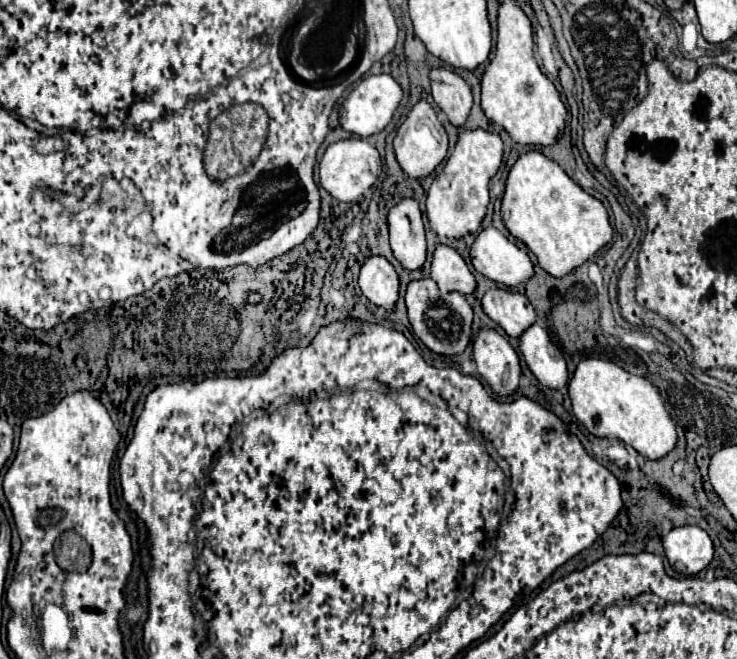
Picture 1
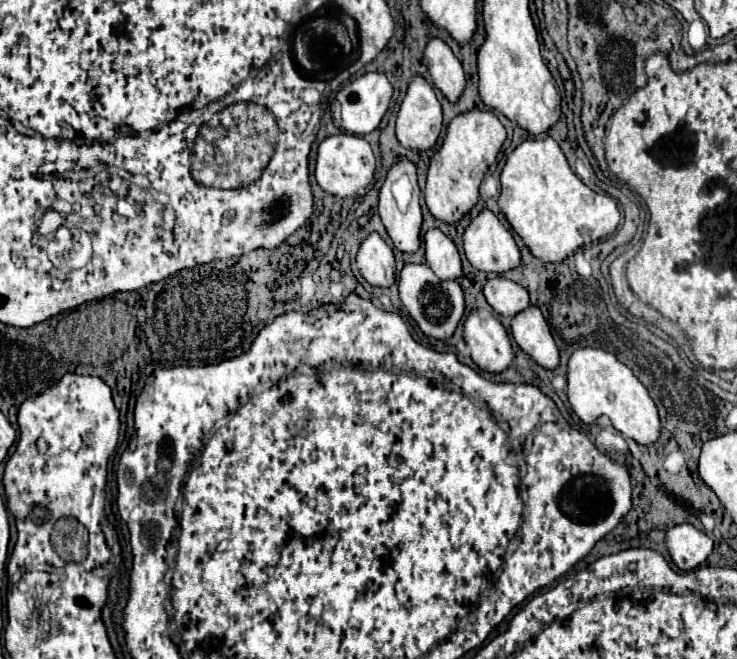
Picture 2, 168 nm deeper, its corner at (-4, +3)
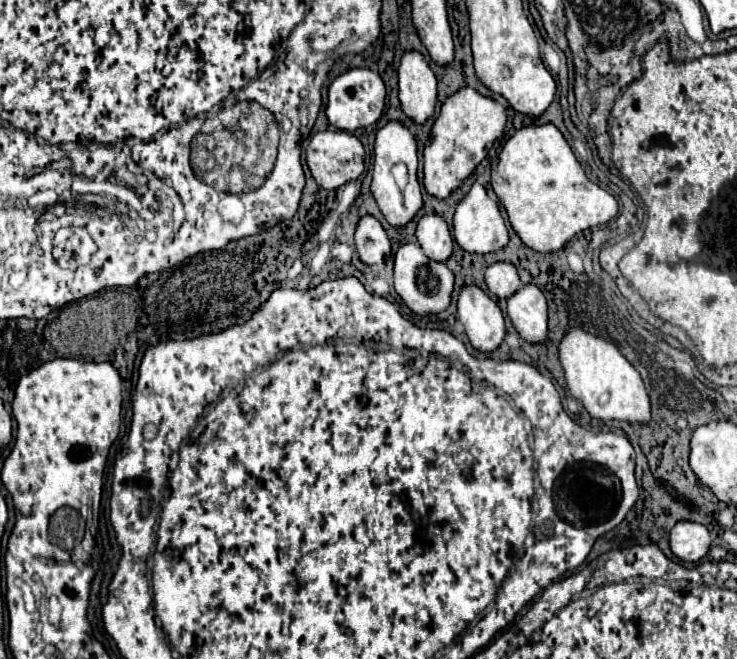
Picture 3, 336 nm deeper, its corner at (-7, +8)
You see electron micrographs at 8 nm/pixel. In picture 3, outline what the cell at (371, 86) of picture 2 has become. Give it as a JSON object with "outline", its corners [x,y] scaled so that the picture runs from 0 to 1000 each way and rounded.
{"outline":[[[475,105],[467,114],[456,117],[445,132],[442,178],[456,196],[483,199],[488,193],[507,190],[516,181],[521,168],[521,153],[524,153],[524,129],[513,111],[502,105]]]}

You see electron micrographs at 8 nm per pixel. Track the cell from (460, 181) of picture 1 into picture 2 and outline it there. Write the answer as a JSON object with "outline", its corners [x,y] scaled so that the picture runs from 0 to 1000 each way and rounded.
{"outline":[[[636,167],[617,176],[607,191],[607,206],[598,225],[588,234],[579,258],[579,279],[577,279],[577,310],[585,325],[601,337],[620,337],[628,325],[634,325],[647,300],[650,300],[650,279],[672,246],[677,225],[685,215],[685,191],[666,167]]]}

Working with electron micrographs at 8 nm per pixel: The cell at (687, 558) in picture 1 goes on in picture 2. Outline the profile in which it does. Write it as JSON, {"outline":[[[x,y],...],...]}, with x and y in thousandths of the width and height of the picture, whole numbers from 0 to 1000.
{"outline":[[[938,795],[913,798],[905,807],[902,825],[905,825],[905,835],[908,835],[913,853],[924,865],[946,862],[948,856],[954,856],[959,850],[959,844],[967,835],[967,819]]]}

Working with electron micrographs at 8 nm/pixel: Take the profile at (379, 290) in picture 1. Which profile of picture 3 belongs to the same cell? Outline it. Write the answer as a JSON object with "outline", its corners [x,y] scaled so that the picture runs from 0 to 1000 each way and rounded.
{"outline":[[[505,326],[488,332],[480,366],[483,366],[483,381],[488,396],[502,405],[518,402],[532,387],[532,369],[524,351]]]}

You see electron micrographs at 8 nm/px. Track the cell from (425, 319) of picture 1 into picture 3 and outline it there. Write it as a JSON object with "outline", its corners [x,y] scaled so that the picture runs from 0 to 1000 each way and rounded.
{"outline":[[[545,372],[535,387],[535,436],[545,457],[567,478],[594,478],[611,466],[616,442],[616,414],[602,402],[581,393],[570,372]]]}

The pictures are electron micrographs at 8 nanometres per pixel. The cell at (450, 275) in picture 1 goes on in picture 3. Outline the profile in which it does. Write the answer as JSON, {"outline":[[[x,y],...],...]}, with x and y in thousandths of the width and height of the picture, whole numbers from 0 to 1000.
{"outline":[[[575,326],[567,335],[564,360],[575,384],[594,399],[602,399],[613,387],[613,357],[608,351],[608,341],[600,329],[594,326]]]}

